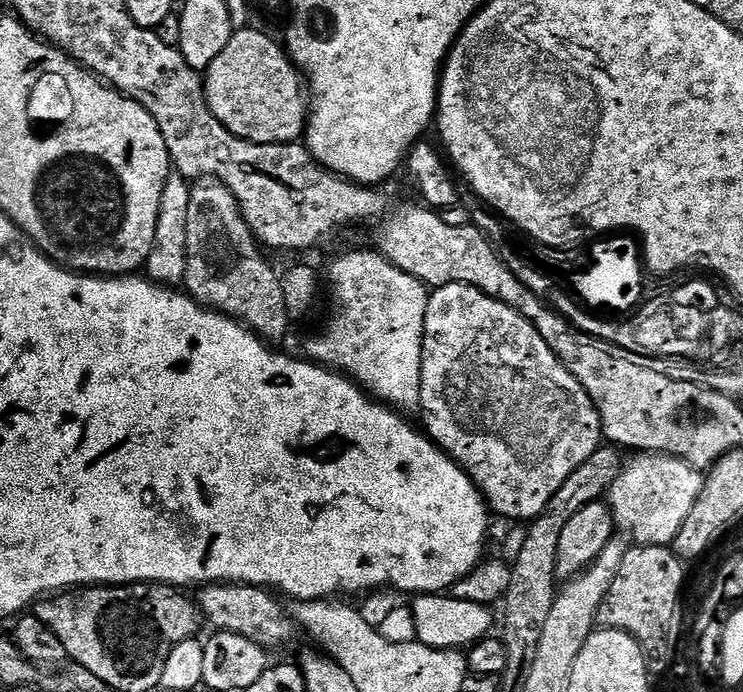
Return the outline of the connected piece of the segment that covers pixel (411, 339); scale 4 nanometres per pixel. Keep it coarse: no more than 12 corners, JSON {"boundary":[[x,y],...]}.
{"boundary":[[379,251],[328,268],[303,355],[404,414],[430,289]]}

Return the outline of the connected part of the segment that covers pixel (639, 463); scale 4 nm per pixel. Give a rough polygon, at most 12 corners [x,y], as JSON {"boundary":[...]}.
{"boundary":[[642,452],[606,493],[637,545],[671,545],[705,473]]}

